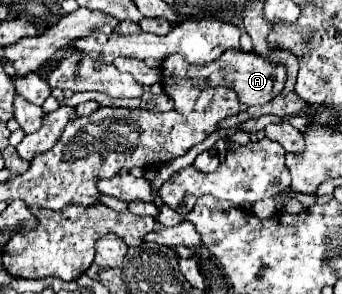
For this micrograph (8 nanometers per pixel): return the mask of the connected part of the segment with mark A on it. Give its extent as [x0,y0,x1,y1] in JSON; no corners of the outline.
[160,49,286,113]

